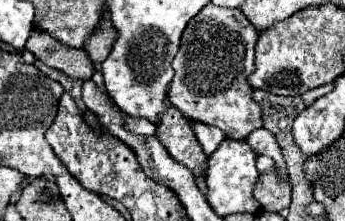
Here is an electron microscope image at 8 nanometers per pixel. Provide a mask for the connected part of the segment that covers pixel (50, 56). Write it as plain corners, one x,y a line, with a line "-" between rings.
34,29
28,37
26,49
34,53
36,59
40,59
44,65
50,65
54,69
60,69
68,77
76,79
90,79
94,75
94,63
90,61
88,53
84,49
72,49
56,39
52,39
48,33

